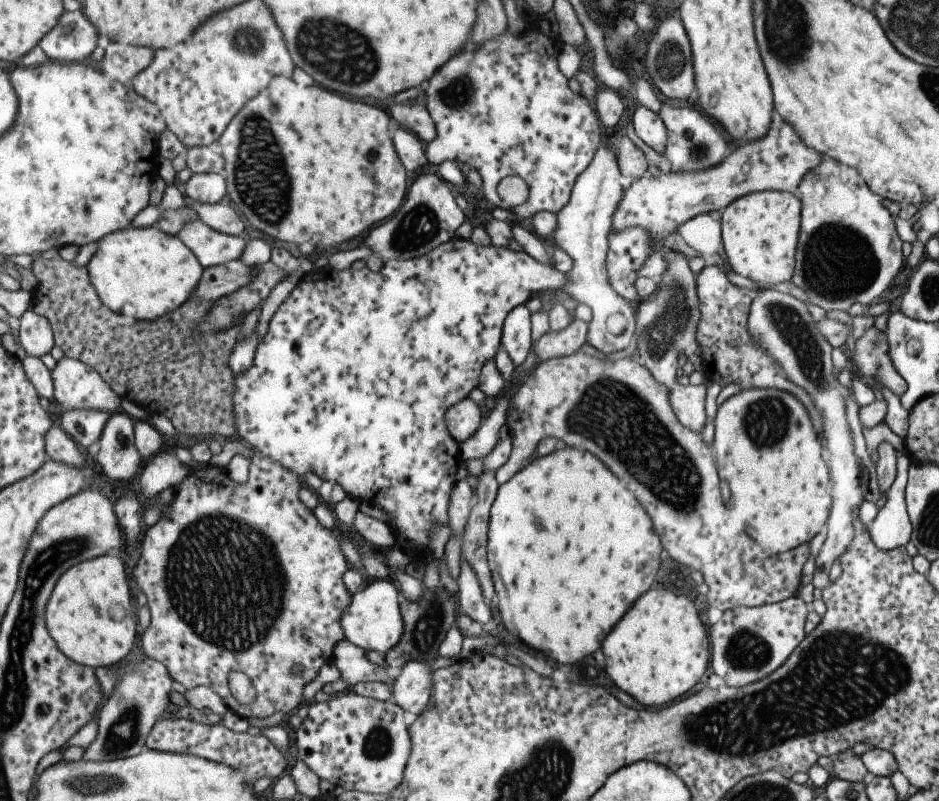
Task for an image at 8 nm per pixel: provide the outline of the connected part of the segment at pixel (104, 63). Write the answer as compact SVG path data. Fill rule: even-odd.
M111 42L109 46L103 44L103 49L100 71L125 86L129 86L133 76L145 70L154 57L153 50L141 46L121 46Z

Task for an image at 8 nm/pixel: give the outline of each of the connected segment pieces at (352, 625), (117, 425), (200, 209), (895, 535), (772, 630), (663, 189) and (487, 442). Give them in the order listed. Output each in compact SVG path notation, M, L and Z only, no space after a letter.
M387 578L370 579L364 590L351 594L349 606L345 608L340 618L344 638L364 651L386 653L393 648L403 632L403 621L399 610L399 592Z
M110 413L97 439L95 460L111 480L132 478L143 462L134 445L133 421L125 413Z
M176 177L173 178L173 186L177 187L177 190L183 196L183 204L193 209L203 224L206 224L218 233L231 235L232 237L241 235L243 222L237 216L233 206L229 204L227 197L223 197L219 202L211 204L194 202L184 193L186 184L180 183Z
M902 449L895 450L896 477L885 491L886 499L866 531L875 548L886 551L904 547L910 541L911 525L906 513L904 486L907 467L910 465L907 454Z
M789 597L785 600L759 605L756 607L735 607L722 612L721 618L713 625L709 625L709 664L711 670L723 678L723 682L727 686L745 686L753 681L758 681L776 668L782 666L785 659L793 652L796 646L803 640L805 636L804 622L805 616L809 611L809 605L803 602L801 598Z
M771 121L765 136L744 143L715 166L702 171L668 171L652 176L648 173L636 178L623 189L612 214L610 230L613 233L637 227L645 231L652 241L650 252L658 254L665 249L664 241L689 219L711 210L721 211L740 196L761 191L797 193L803 175L810 171L825 155L809 150L789 124Z
M505 388L494 409L481 420L483 424L467 440L457 443L463 461L482 459L494 447L498 428L505 423L505 413L511 397L511 388Z

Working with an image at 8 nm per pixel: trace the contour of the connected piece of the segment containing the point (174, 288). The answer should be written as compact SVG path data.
M155 224L141 228L129 226L102 236L96 240L95 251L84 267L97 298L109 310L137 320L153 320L155 316L161 316L187 301L203 270L195 255L177 235L162 232Z

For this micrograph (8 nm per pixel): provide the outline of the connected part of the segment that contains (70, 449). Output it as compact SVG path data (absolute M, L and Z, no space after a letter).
M59 426L46 428L44 434L44 452L46 457L65 463L72 467L84 467L84 460L81 457L80 448L76 442L63 432Z

